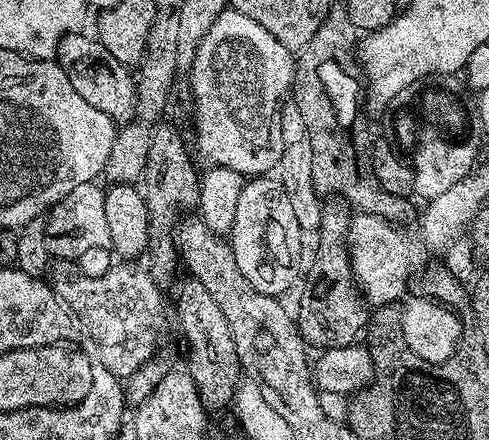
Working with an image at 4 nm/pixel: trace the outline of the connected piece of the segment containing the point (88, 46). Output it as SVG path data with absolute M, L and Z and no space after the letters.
M70 32L57 45L56 61L63 72L71 80L75 92L91 104L91 108L99 108L99 112L107 112L114 124L132 122L137 117L137 83L130 67L125 66L96 37L85 35L85 32Z

